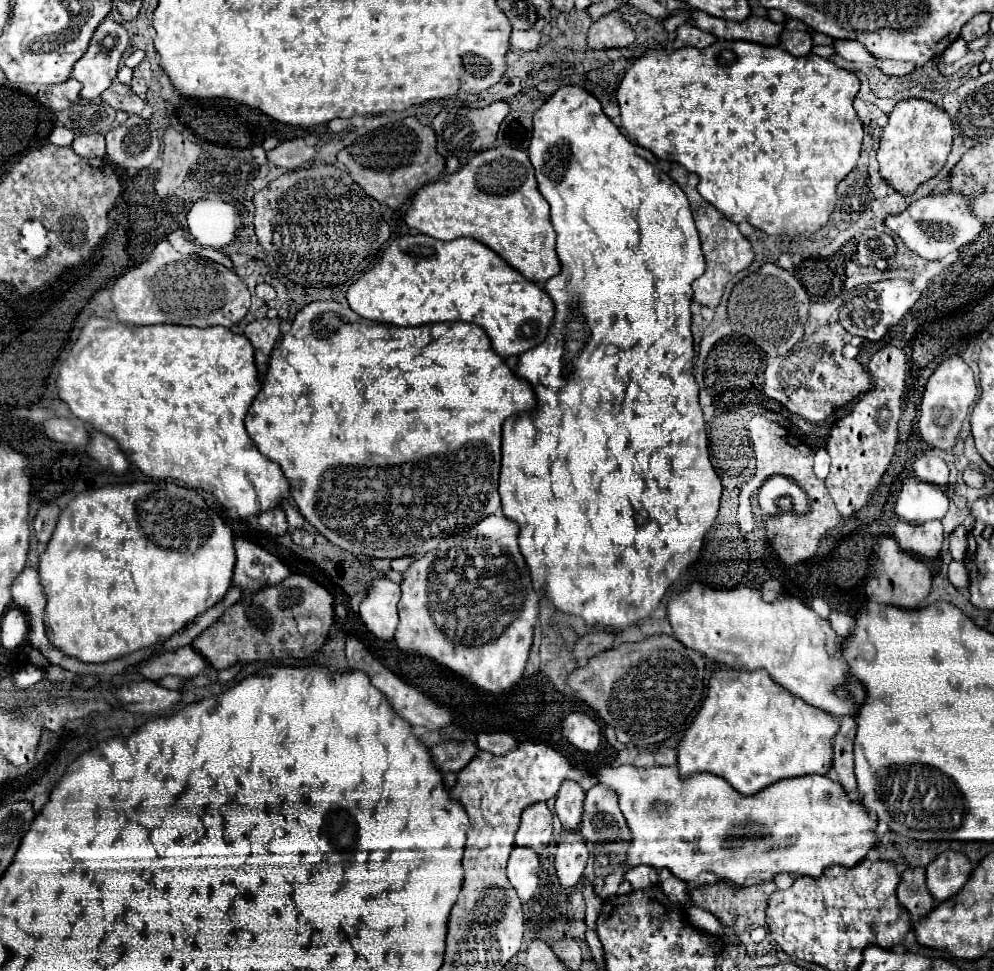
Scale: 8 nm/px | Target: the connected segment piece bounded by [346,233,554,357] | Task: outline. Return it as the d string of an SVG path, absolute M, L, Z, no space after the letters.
M422 233L392 241L380 263L348 289L346 299L360 317L398 327L440 321L474 323L486 331L500 357L522 355L540 345L554 315L552 301L542 287L508 267L500 261L500 255L476 243L476 239L436 241Z

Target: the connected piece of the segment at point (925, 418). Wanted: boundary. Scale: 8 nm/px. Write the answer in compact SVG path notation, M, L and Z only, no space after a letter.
M952 355L952 357L944 359L936 367L936 371L930 375L924 397L922 397L920 421L918 421L922 439L932 447L952 449L956 443L956 437L960 433L962 421L968 417L974 401L976 401L976 383L974 383L974 375L972 375L970 367L962 361L960 355Z

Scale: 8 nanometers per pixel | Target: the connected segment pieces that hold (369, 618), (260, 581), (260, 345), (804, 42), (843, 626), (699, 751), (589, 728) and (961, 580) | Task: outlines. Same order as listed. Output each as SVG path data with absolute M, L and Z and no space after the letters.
M378 577L370 583L366 599L360 603L360 617L364 625L378 639L392 639L398 627L398 609L400 585L392 583L386 577Z
M235 538L234 547L234 583L244 591L250 593L268 585L276 585L290 575L288 567L262 547L243 538Z
M276 317L276 319L252 321L244 329L244 335L248 337L248 341L254 347L254 359L256 359L256 369L258 369L260 377L266 373L266 369L268 369L268 355L270 355L272 347L280 339L278 325L280 325L280 319Z
M784 31L780 47L796 57L806 57L812 49L812 37L806 31Z
M832 611L830 623L832 623L832 629L842 637L848 637L854 629L854 619L850 615L844 615L844 613L838 613L838 611Z
M718 671L710 679L708 697L704 699L700 713L688 727L684 739L678 747L678 767L680 775L688 777L694 771L708 771L726 779L738 793L752 795L764 787L790 777L802 775L828 775L832 767L832 739L840 723L822 709L804 703L800 697L778 685L766 671Z
M570 713L562 721L562 735L578 751L594 753L600 747L600 727L584 713Z
M952 561L950 567L948 567L948 577L950 577L950 583L956 587L956 589L962 589L962 587L968 587L968 571L962 563L958 561Z

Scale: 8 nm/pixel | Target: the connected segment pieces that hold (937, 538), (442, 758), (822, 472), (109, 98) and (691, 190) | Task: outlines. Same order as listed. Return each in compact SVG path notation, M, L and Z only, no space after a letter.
M898 521L894 527L894 539L902 551L910 551L914 555L934 559L942 551L944 529L940 521L926 521L920 525Z
M444 741L430 749L436 767L442 773L458 773L462 771L472 757L478 753L478 745L474 743L460 743L460 741Z
M826 449L816 451L816 461L814 461L814 471L816 471L816 475L818 475L820 479L826 479L828 469L830 469L830 457L828 457Z
M114 81L104 93L102 93L102 101L108 103L112 109L120 109L120 111L130 111L132 113L142 113L144 109L144 99L140 99L136 93L132 93L132 89L128 85L122 85L118 81Z
M682 167L680 169L674 169L672 171L672 177L678 181L680 189L688 195L690 199L690 205L692 205L692 213L694 213L694 221L696 221L696 227L698 227L698 233L700 233L700 241L702 241L702 251L704 251L704 257L706 257L706 273L702 277L698 277L694 283L692 283L692 289L694 289L694 301L704 305L704 307L716 307L722 299L722 293L724 293L724 287L726 283L742 269L750 267L750 263L754 261L754 249L750 245L750 241L738 231L738 225L728 221L714 205L710 205L706 199L702 199L696 191L696 185L698 185L698 175L690 173L690 171L684 171Z

